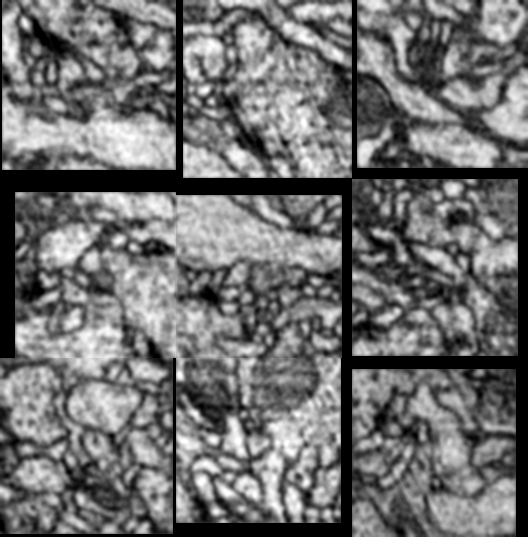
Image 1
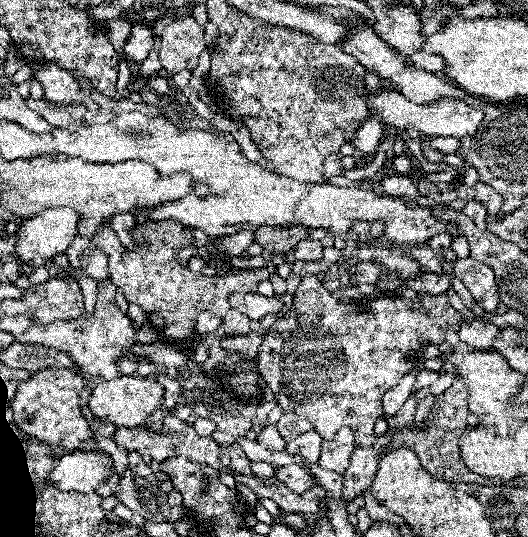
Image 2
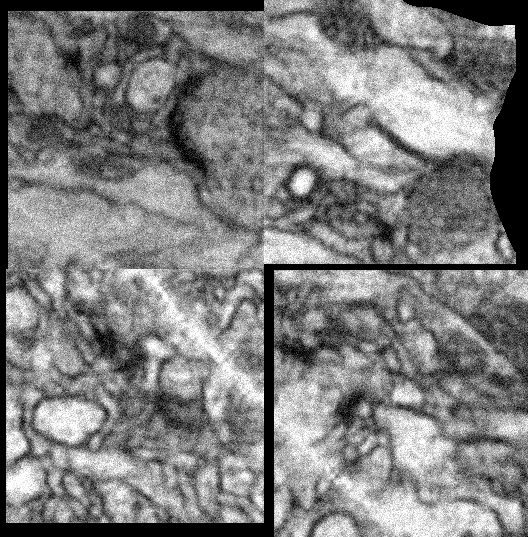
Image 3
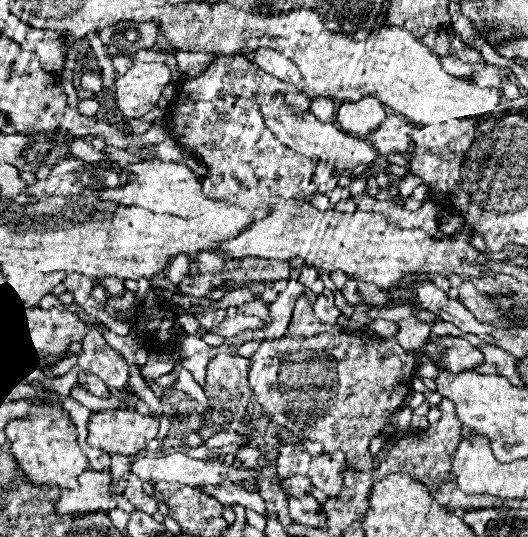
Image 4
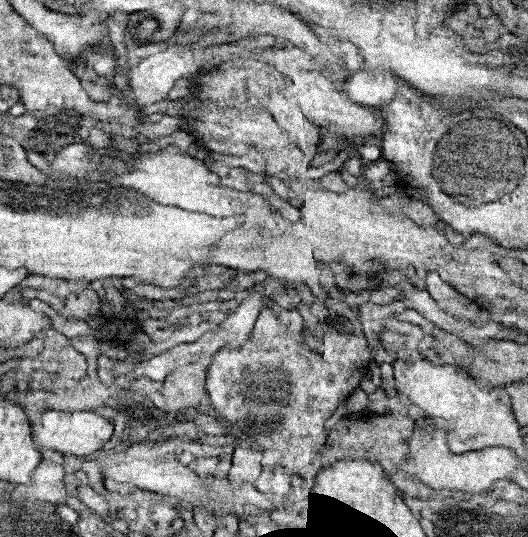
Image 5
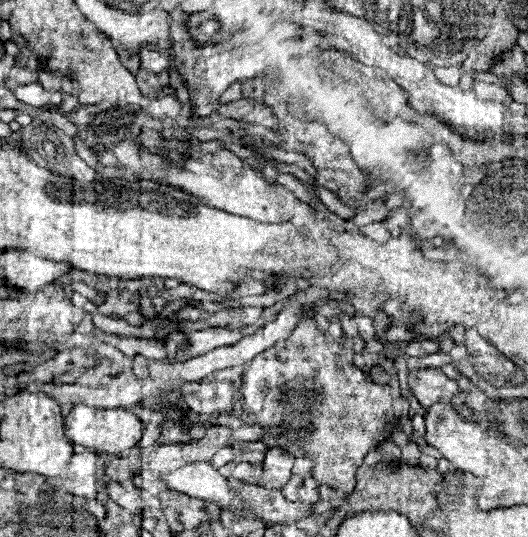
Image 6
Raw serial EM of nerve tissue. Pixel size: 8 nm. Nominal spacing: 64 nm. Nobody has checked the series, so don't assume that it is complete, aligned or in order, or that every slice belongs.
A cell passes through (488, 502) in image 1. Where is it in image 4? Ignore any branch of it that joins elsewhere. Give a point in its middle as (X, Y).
(475, 465)

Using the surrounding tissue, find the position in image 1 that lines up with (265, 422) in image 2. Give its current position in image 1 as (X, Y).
(232, 432)

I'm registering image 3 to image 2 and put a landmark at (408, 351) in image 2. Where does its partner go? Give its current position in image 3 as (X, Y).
(340, 405)

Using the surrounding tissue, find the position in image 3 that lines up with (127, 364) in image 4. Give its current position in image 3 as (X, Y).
(82, 354)

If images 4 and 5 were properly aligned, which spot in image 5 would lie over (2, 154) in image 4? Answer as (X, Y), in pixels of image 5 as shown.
(11, 133)

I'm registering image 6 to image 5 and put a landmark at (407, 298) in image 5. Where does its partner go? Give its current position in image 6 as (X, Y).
(443, 352)

